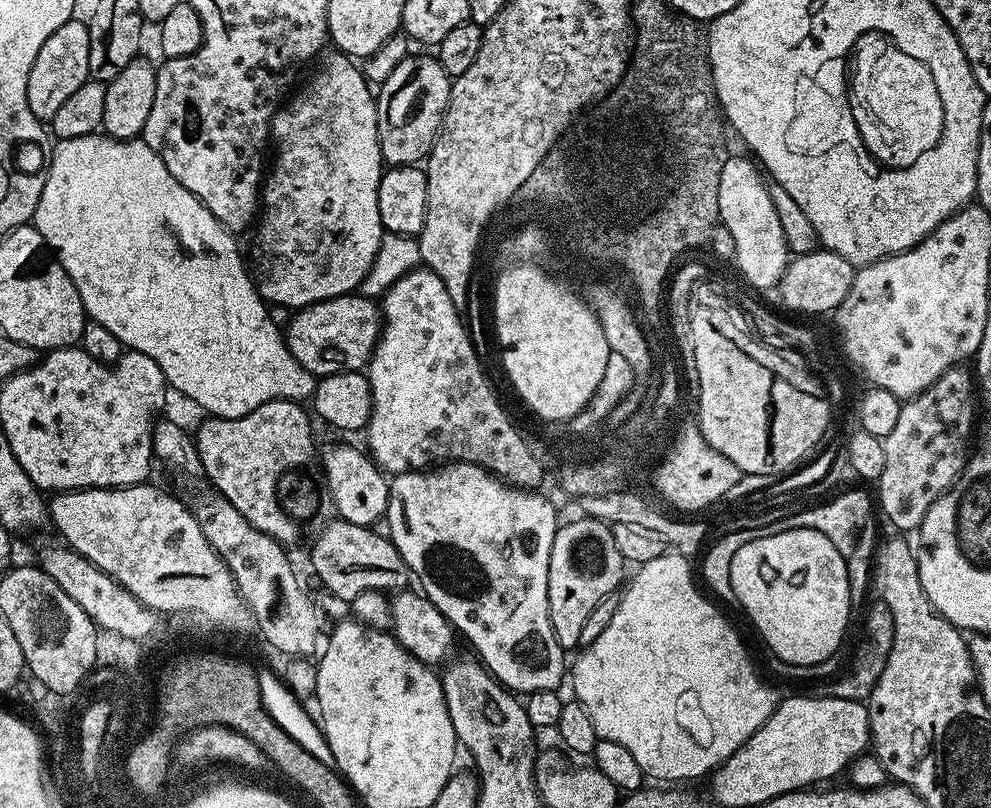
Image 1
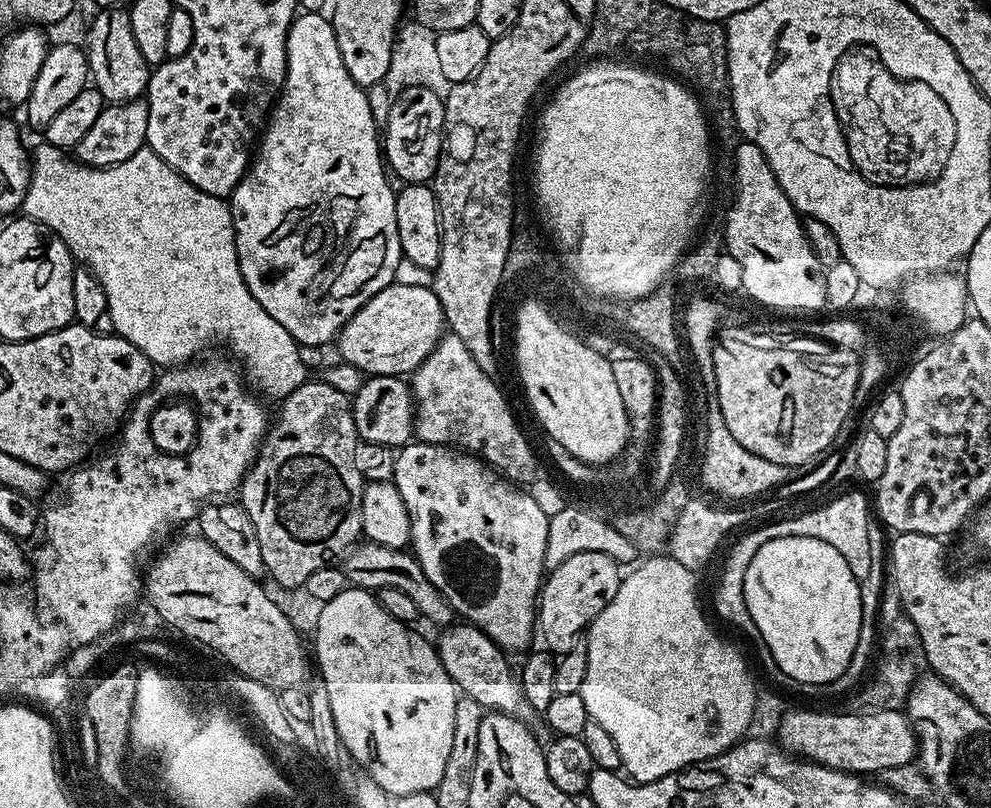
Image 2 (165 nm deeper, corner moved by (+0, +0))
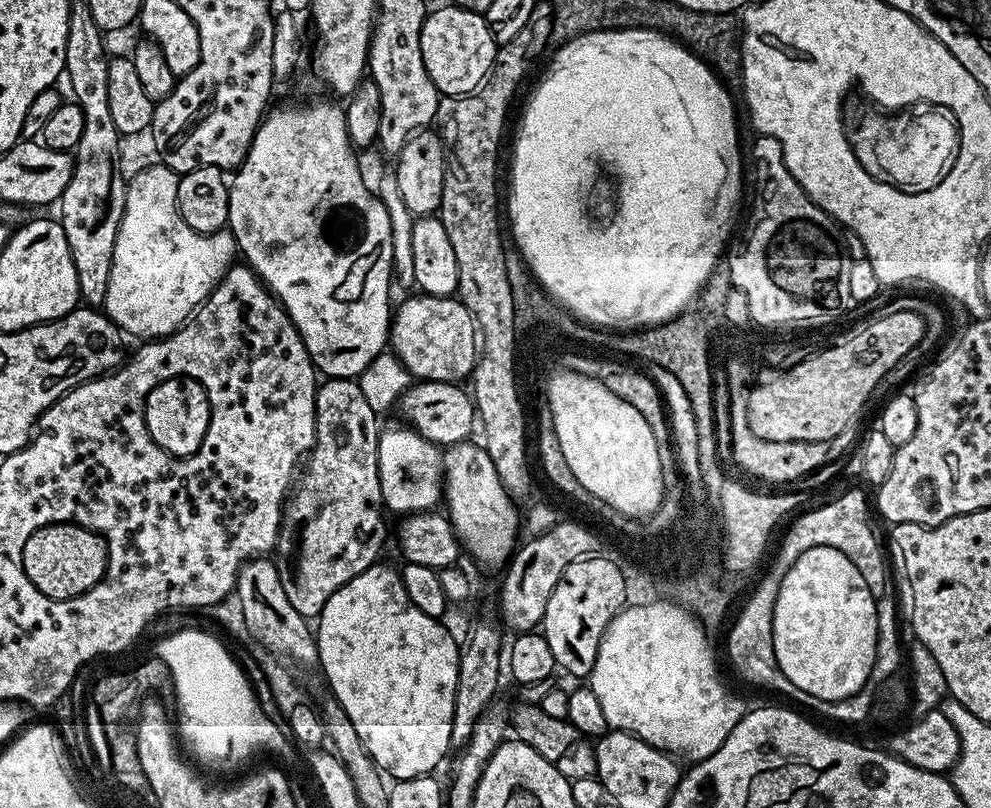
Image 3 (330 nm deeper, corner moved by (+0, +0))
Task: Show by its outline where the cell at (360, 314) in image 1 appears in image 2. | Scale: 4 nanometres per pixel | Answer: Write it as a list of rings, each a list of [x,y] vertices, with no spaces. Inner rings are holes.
[[[386,286],[346,322],[338,337],[339,359],[368,376],[407,377],[436,350],[446,325],[442,302],[431,287]]]

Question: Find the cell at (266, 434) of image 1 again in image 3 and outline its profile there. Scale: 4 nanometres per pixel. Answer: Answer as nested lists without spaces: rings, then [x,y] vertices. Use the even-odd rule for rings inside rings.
[[[325,379],[316,390],[316,444],[312,447],[310,455],[307,457],[306,465],[308,469],[299,477],[298,483],[291,489],[290,495],[285,499],[284,510],[280,518],[280,536],[276,539],[274,549],[275,555],[285,556],[284,561],[279,561],[278,567],[282,578],[282,590],[286,590],[286,598],[290,598],[290,606],[298,610],[306,618],[319,617],[320,611],[326,606],[326,602],[337,590],[350,578],[362,574],[371,564],[377,563],[381,559],[380,551],[384,548],[384,516],[386,509],[382,498],[382,486],[380,485],[380,475],[378,474],[378,446],[380,445],[381,429],[376,428],[378,414],[370,410],[370,405],[366,402],[366,397],[362,395],[359,383],[355,379],[334,380]]]

